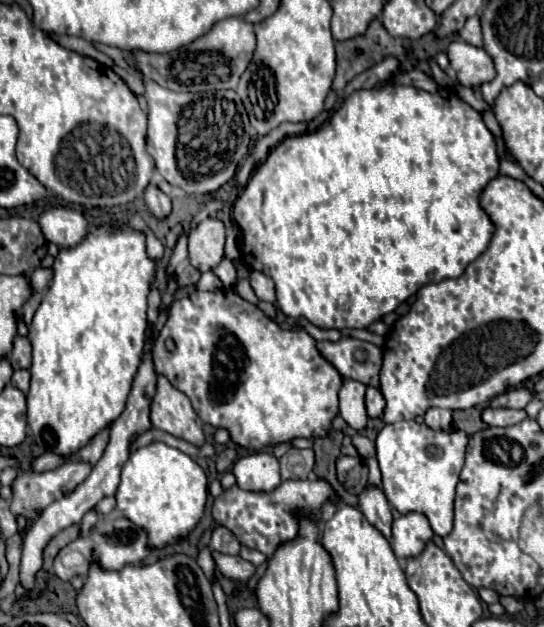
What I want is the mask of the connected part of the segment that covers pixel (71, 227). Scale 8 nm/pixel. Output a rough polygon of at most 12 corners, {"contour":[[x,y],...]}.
{"contour":[[52,207],[38,219],[46,241],[72,247],[90,223],[68,207]]}

